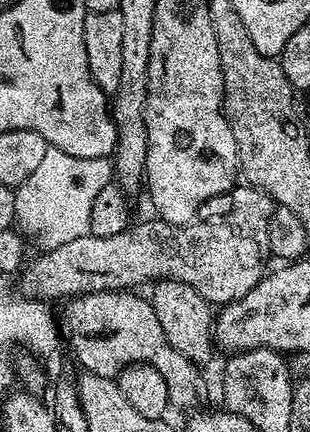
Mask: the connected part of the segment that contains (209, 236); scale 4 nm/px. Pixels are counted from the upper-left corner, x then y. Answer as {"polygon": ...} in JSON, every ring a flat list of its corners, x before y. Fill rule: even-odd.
{"polygon":[[250,186,232,188,229,193,230,200,231,209,224,214,223,220,211,220,208,224,192,222,182,225,151,218,148,224,139,224,136,228,134,225,130,230,113,234,109,238,88,234,81,238,73,238,73,242,65,242,65,246,40,251,40,256,32,264,30,261,18,273,19,292,32,300,63,302,90,292,135,290,138,289,138,284,150,285,160,280,176,280,193,286,193,290,197,290,197,294,201,294,201,298,206,300,208,305,231,304,249,290,253,290,253,286,257,286,257,282,265,275,267,260,269,261,269,218,277,205,269,194]]}

